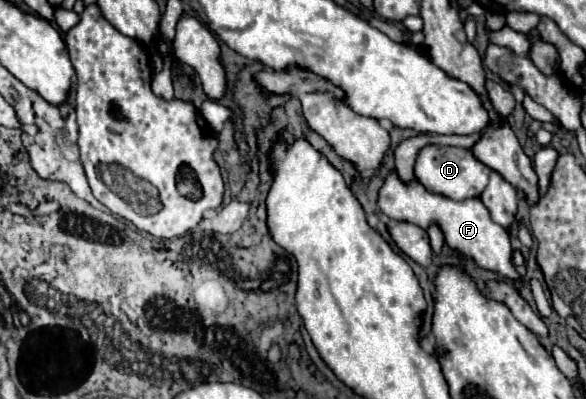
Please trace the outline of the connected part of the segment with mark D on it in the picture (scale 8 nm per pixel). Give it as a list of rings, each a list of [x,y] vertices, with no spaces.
[[[428,145],[418,153],[416,165],[416,179],[424,185],[426,191],[444,195],[448,199],[470,199],[470,197],[480,197],[480,193],[488,185],[488,175],[490,167],[480,163],[468,149],[462,147],[442,147],[442,145]]]

